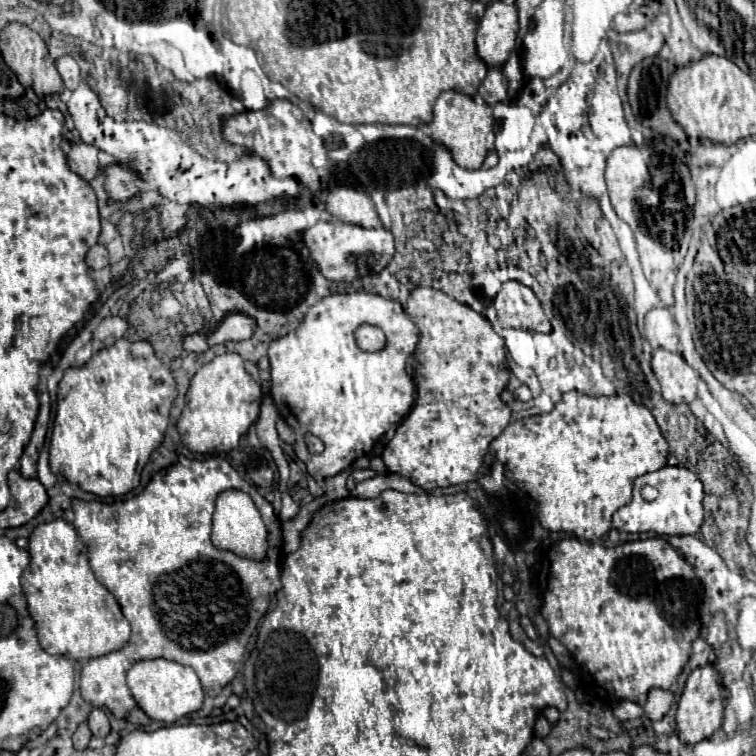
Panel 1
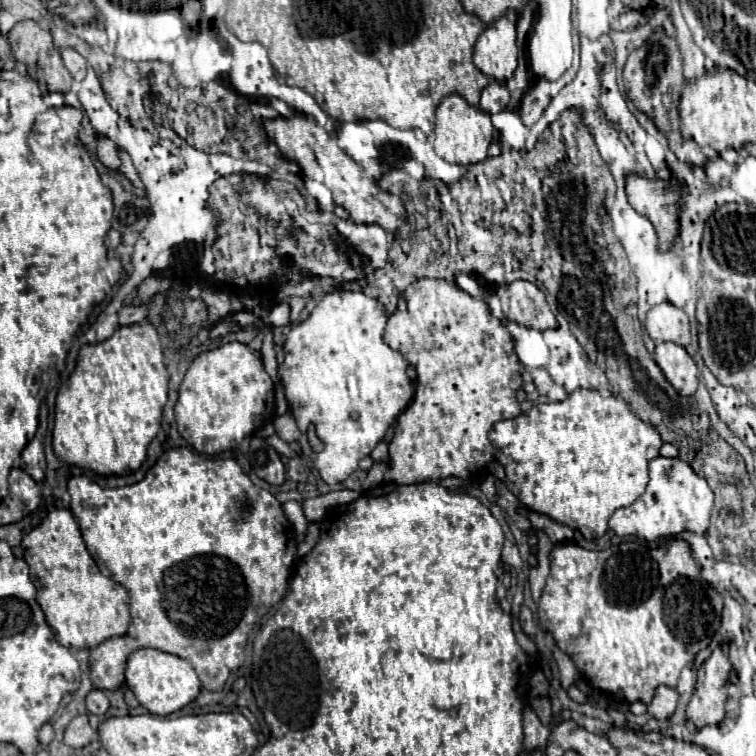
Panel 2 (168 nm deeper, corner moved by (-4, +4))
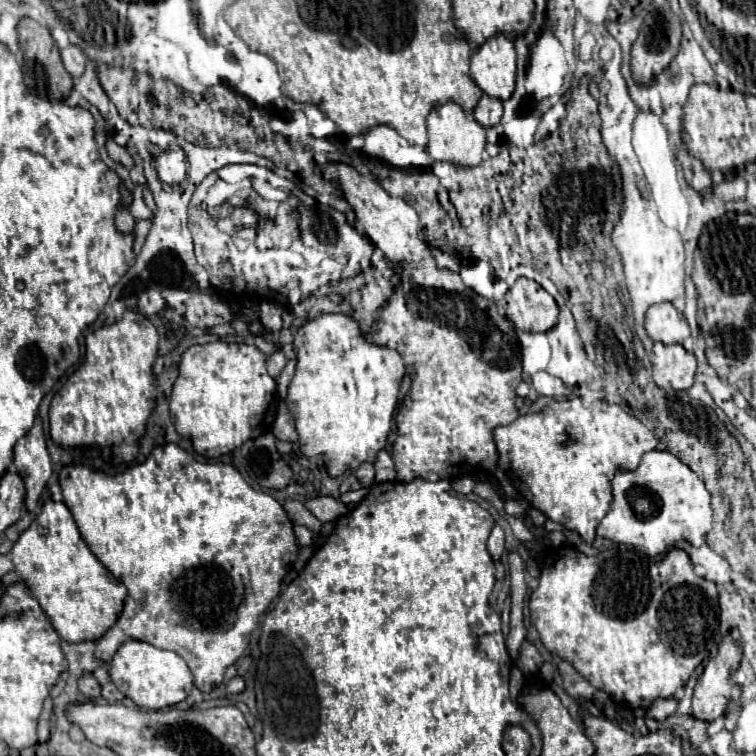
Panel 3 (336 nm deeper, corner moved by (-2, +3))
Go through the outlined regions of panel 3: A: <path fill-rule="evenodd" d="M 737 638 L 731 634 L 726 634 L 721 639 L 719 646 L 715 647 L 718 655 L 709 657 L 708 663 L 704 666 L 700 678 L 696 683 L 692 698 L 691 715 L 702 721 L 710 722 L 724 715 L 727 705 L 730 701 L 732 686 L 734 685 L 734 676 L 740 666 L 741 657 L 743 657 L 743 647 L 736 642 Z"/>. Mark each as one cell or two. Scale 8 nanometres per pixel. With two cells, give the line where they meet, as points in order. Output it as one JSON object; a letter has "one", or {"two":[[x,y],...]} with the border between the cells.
{"A":"one"}

